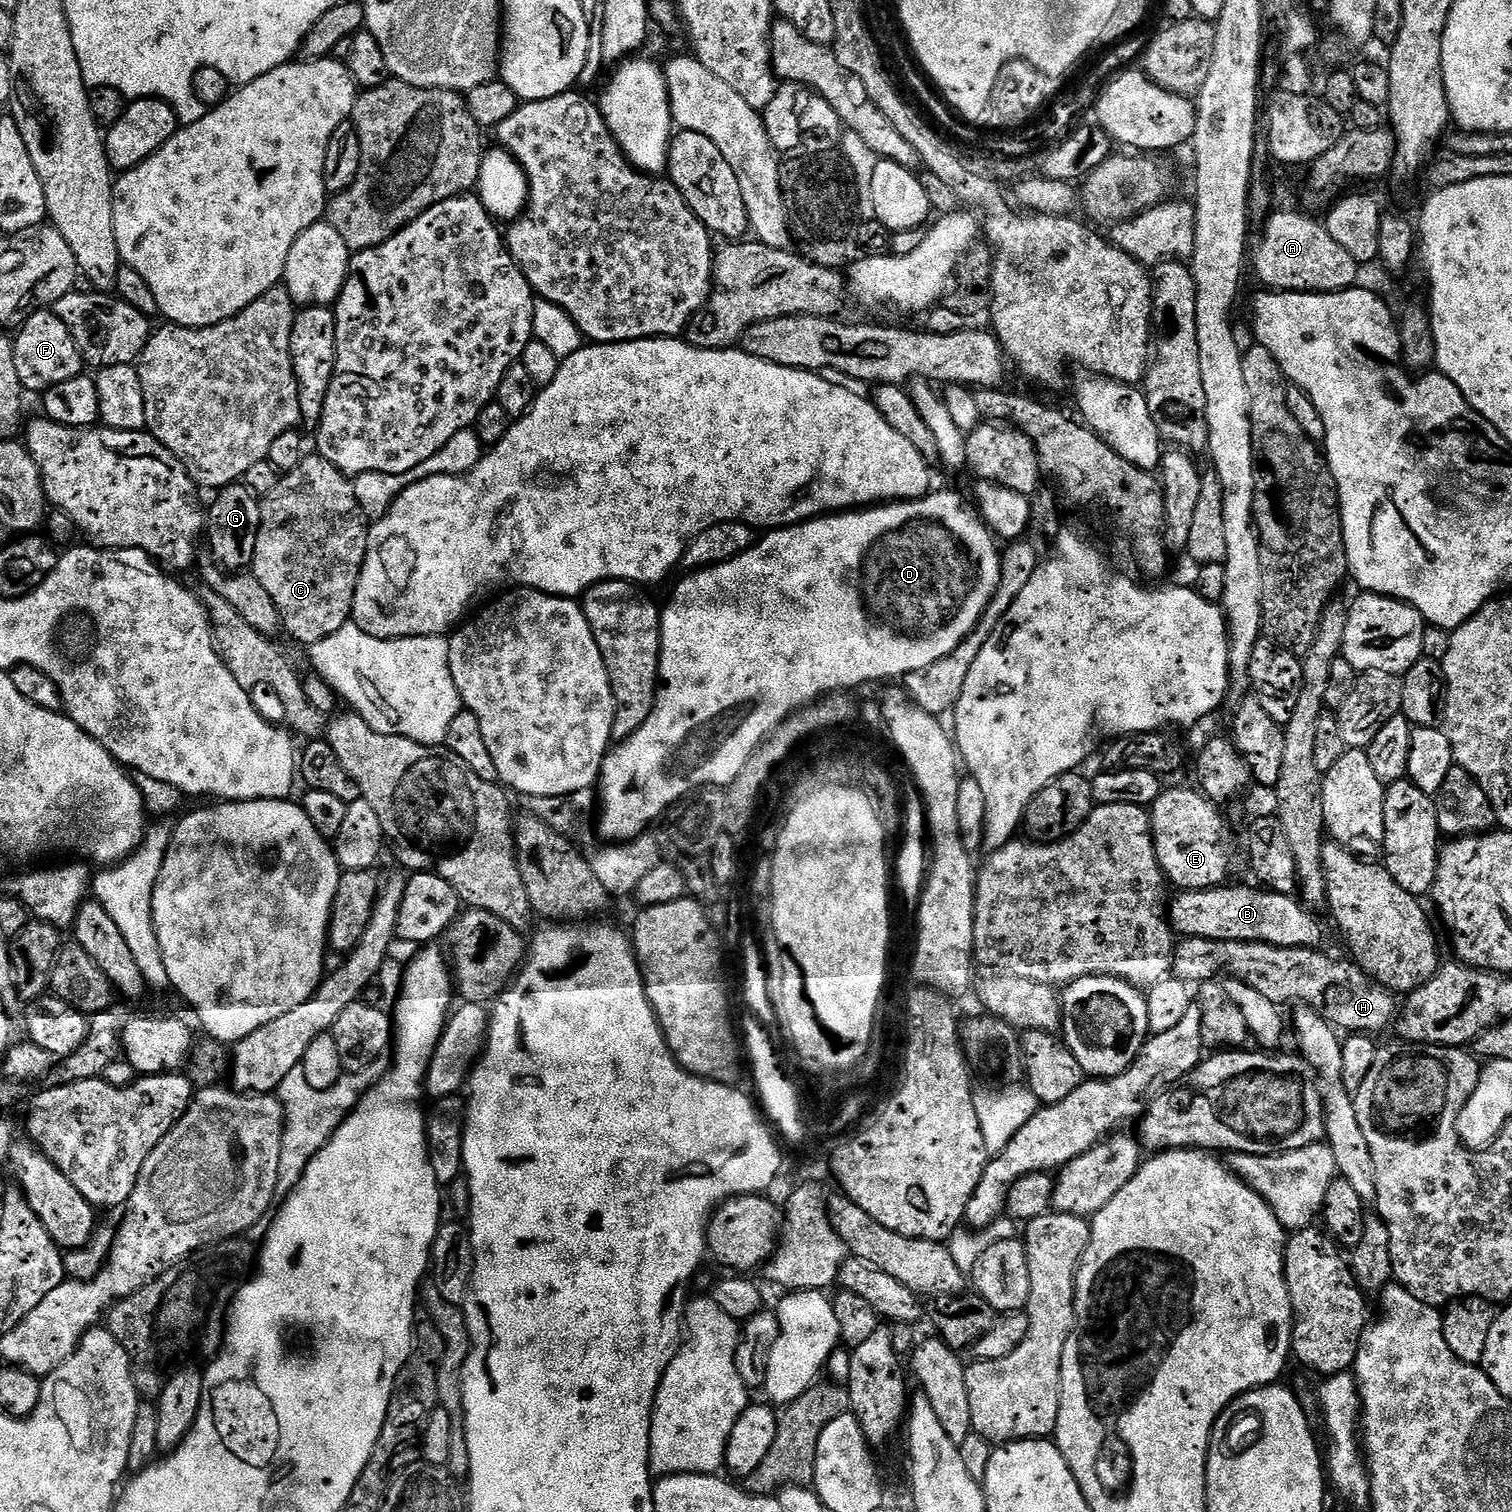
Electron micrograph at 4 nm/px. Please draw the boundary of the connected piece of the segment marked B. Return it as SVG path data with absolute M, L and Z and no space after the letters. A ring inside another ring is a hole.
M1259 886L1252 888L1203 888L1180 890L1167 905L1168 922L1177 937L1193 936L1211 940L1262 942L1275 948L1319 949L1324 928L1296 896L1283 896Z

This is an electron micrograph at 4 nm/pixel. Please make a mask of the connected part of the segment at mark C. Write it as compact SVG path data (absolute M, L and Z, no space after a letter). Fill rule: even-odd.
M318 454L305 455L294 470L283 473L277 479L274 490L260 500L261 525L250 571L262 582L262 587L274 598L274 606L280 611L283 631L289 632L298 643L311 646L330 638L342 626L352 620L354 594L360 571L368 553L370 521L364 515L358 498L354 498L352 480L326 462Z

